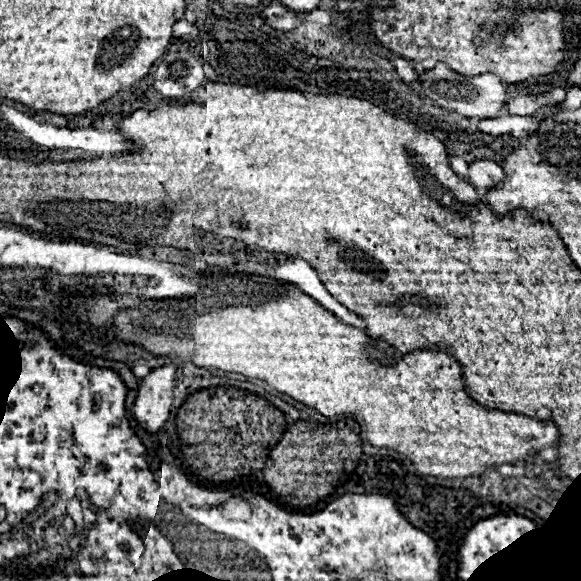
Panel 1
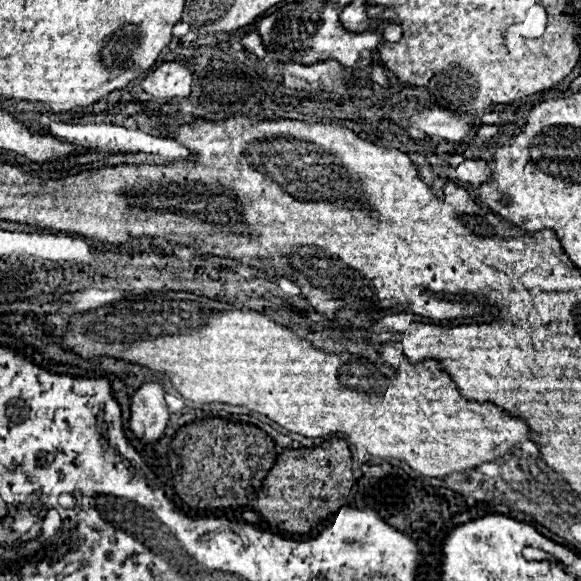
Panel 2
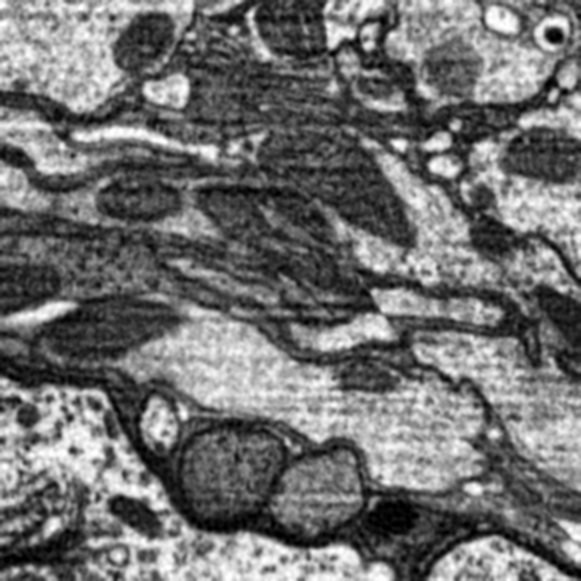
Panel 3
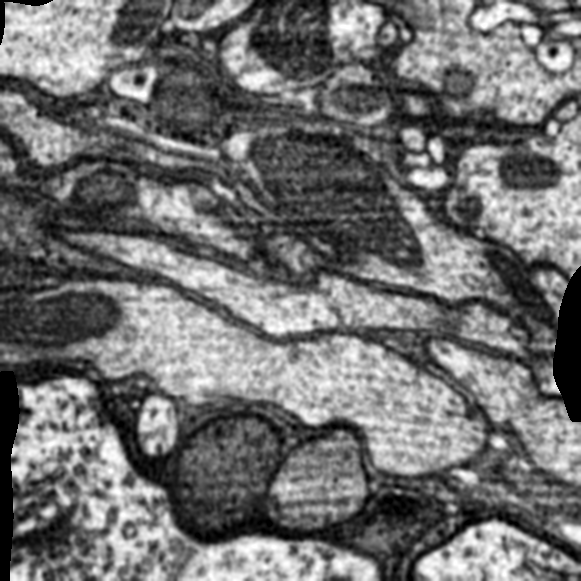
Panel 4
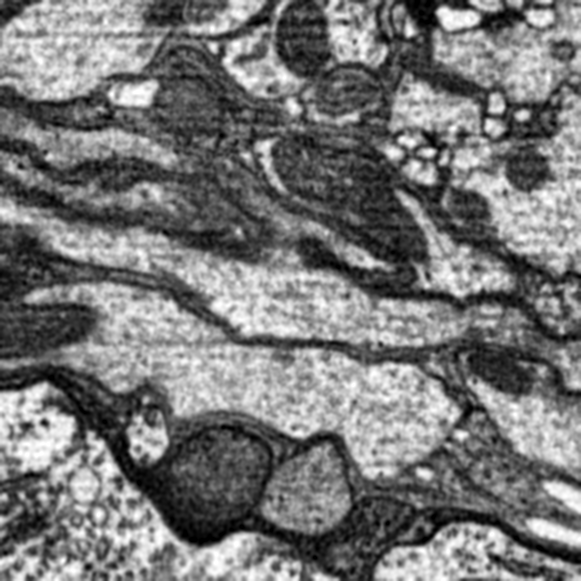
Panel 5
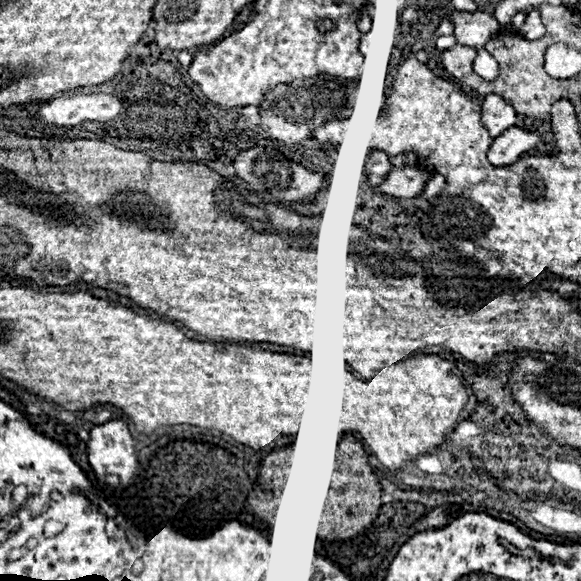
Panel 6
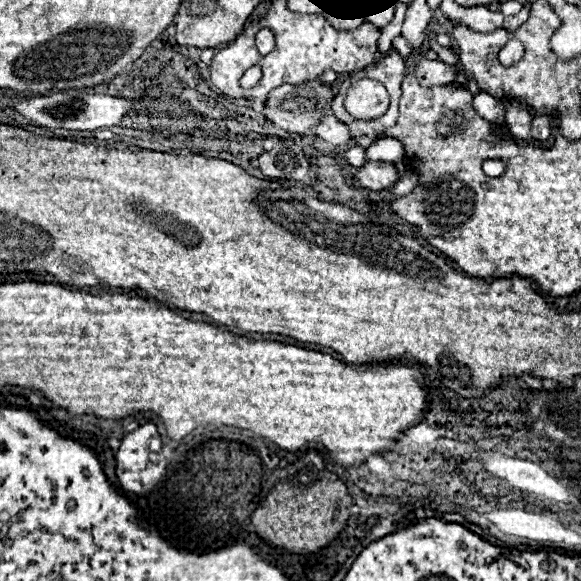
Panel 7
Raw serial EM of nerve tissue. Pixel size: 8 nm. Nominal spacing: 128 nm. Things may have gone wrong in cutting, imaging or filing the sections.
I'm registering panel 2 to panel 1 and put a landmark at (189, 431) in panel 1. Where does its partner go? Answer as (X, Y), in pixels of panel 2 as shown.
(183, 453)

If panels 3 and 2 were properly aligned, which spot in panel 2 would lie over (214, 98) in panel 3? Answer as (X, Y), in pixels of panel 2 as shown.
(202, 97)

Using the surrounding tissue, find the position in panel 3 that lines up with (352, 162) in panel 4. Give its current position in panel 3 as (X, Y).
(354, 147)

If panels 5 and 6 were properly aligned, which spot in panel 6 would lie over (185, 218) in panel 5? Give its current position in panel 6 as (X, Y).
(158, 224)

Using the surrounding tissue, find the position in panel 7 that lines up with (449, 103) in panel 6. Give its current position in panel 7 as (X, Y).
(448, 92)

